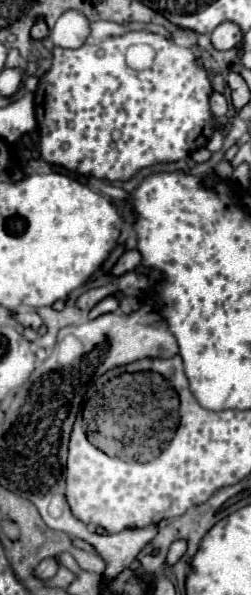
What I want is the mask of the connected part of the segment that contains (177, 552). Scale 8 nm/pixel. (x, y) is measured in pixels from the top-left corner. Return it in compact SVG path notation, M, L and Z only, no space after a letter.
M176 540L170 546L167 555L167 564L169 566L174 565L184 554L185 550L187 550L187 542L185 540Z

